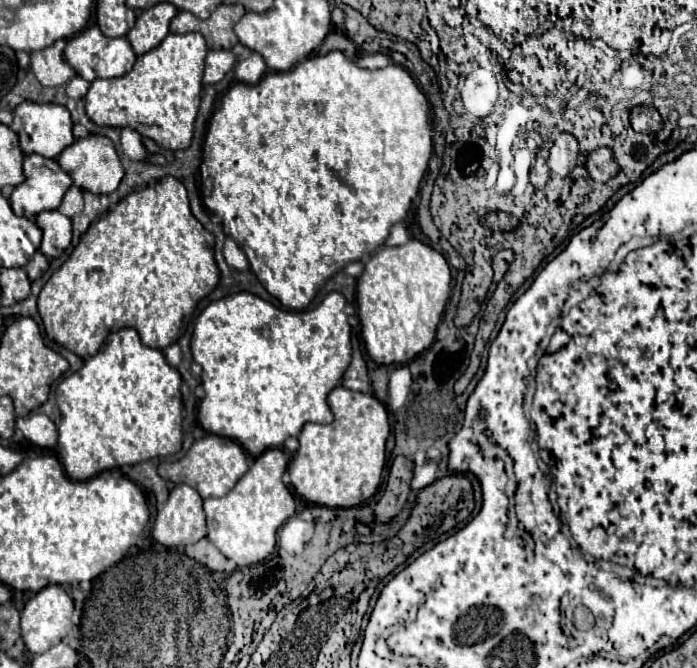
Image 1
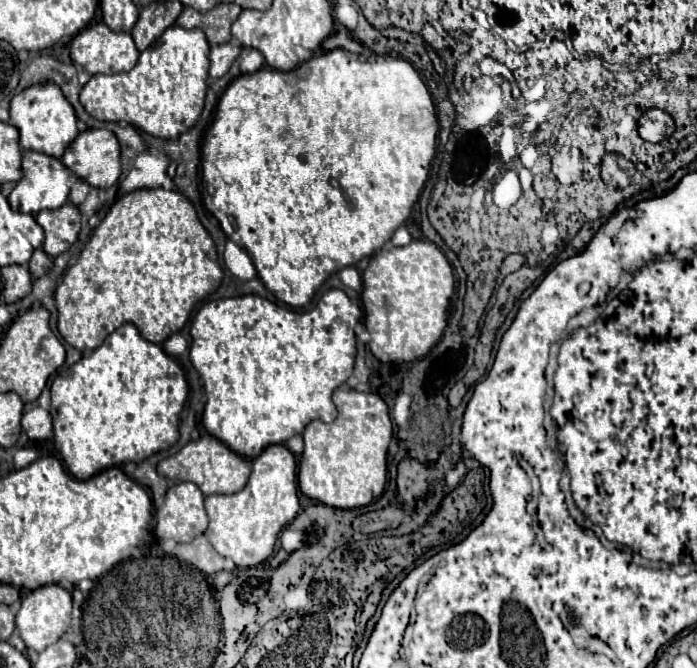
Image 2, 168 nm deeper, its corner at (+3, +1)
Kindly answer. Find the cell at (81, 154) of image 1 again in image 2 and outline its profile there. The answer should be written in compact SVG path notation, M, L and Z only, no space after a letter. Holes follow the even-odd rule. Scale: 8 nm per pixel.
M88 129L70 143L62 163L88 185L108 189L122 173L118 139L108 129Z

